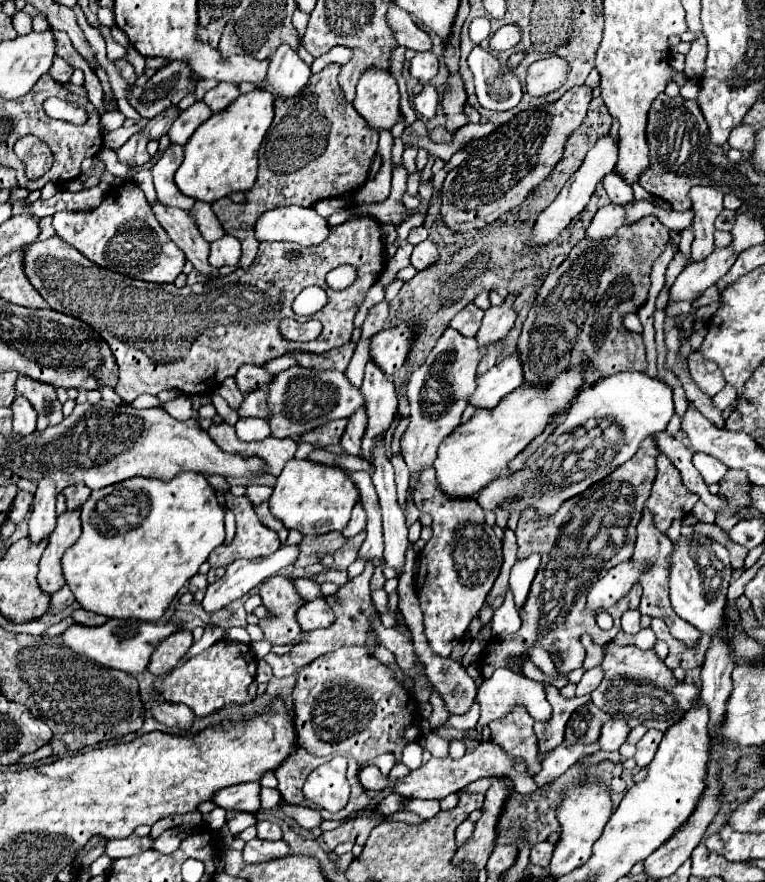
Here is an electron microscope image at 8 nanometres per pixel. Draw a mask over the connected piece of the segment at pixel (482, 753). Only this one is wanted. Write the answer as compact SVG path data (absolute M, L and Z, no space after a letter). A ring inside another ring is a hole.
M489 740L489 742L479 744L475 748L475 752L467 752L461 760L431 758L419 770L411 771L406 777L394 782L393 792L404 798L441 800L441 798L461 790L463 786L471 784L473 780L479 780L479 778L485 778L485 776L507 776L515 782L515 790L521 792L521 794L531 794L531 792L537 790L535 776L529 774L527 764L523 764L523 760L511 760L511 756L507 756L507 752L503 752L499 744Z

